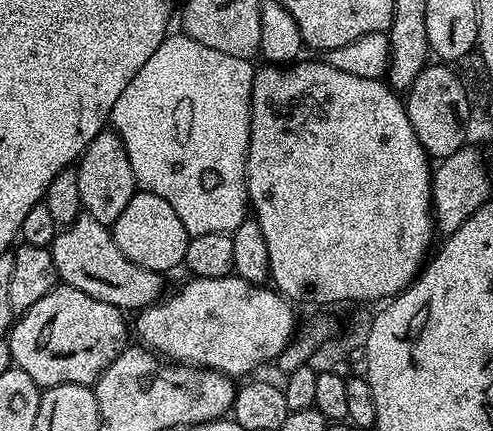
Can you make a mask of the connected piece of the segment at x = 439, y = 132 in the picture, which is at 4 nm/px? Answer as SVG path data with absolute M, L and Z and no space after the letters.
M428 64L414 85L405 91L404 101L408 120L412 120L412 132L416 132L416 140L420 140L431 159L447 158L467 145L466 121L470 118L470 98L454 68L446 64Z

